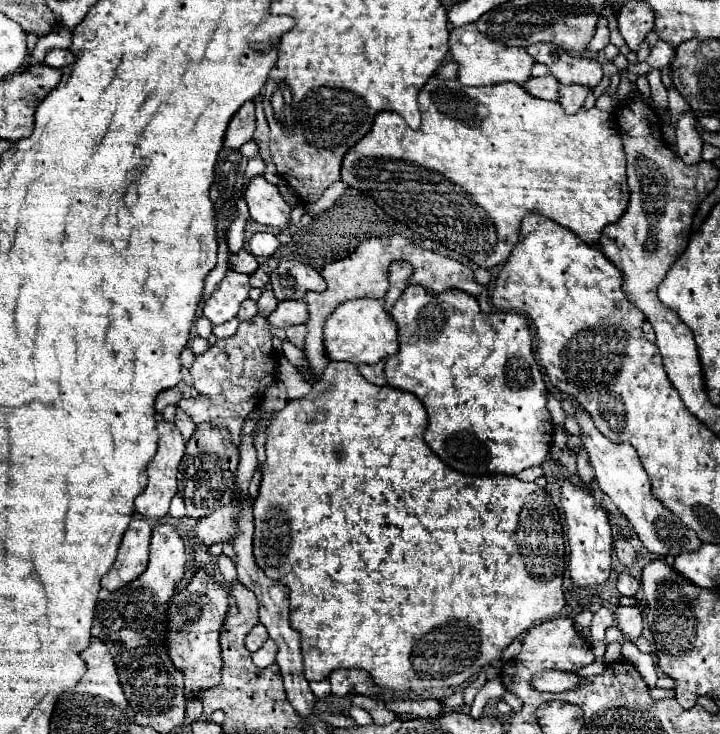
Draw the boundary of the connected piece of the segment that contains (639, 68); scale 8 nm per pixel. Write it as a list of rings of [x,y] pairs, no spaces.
[[[657,41],[657,43],[653,45],[647,61],[637,63],[637,65],[629,63],[629,69],[631,69],[635,75],[641,75],[641,73],[647,73],[647,71],[653,69],[653,67],[657,67],[657,69],[667,67],[667,65],[671,63],[671,59],[673,59],[673,49],[671,49],[671,45],[667,45],[667,41]]]

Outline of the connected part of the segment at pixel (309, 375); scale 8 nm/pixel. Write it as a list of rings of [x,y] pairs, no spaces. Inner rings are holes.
[[[399,225],[397,231],[393,233],[379,233],[379,237],[371,237],[371,241],[363,241],[359,249],[347,253],[347,257],[339,257],[339,261],[319,261],[321,263],[321,275],[327,281],[325,293],[307,293],[303,301],[309,307],[309,319],[305,323],[307,333],[305,333],[305,343],[303,343],[303,353],[307,367],[295,367],[297,373],[303,377],[303,381],[311,383],[317,377],[323,375],[323,369],[331,359],[325,357],[325,345],[323,345],[323,327],[329,315],[349,299],[359,299],[359,297],[385,297],[387,293],[387,269],[391,261],[405,261],[413,267],[413,274],[409,279],[410,285],[423,285],[433,293],[441,293],[443,289],[461,289],[471,293],[473,297],[479,297],[487,287],[477,283],[473,279],[473,269],[451,259],[440,255],[435,251],[430,251],[418,246],[415,243],[415,233],[409,231],[405,225]]]

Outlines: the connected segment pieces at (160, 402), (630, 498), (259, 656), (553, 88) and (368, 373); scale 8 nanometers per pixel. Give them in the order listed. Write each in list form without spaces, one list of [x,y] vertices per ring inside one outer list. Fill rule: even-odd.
[[[181,387],[165,389],[165,391],[161,391],[161,393],[157,395],[157,399],[155,399],[155,409],[161,413],[167,405],[171,405],[171,403],[179,403],[179,399],[183,399],[183,397],[185,397],[185,395],[183,395]]]
[[[585,409],[575,411],[575,421],[581,425],[581,443],[587,453],[589,465],[595,471],[599,489],[605,495],[609,495],[613,499],[613,503],[619,507],[619,511],[629,519],[637,537],[647,547],[647,551],[661,555],[661,557],[665,557],[665,555],[677,557],[683,551],[695,551],[701,545],[699,537],[695,535],[695,531],[691,531],[687,525],[683,525],[679,521],[679,517],[675,517],[673,513],[667,513],[667,509],[659,501],[653,499],[649,477],[647,477],[645,469],[641,467],[637,451],[627,443],[615,443],[615,441],[607,439],[603,433],[599,433],[595,423],[591,421],[591,415]]]
[[[267,639],[263,643],[263,647],[253,653],[253,663],[257,667],[267,667],[267,665],[275,663],[275,653],[277,653],[277,645],[271,639]]]
[[[551,75],[533,77],[523,87],[535,97],[549,99],[549,101],[559,101],[559,81],[555,81],[555,77],[551,77]]]
[[[379,361],[379,363],[375,363],[375,365],[359,365],[357,369],[359,369],[359,373],[361,373],[369,383],[385,385],[387,381],[385,381],[383,367],[385,367],[385,363],[383,363],[383,361]]]

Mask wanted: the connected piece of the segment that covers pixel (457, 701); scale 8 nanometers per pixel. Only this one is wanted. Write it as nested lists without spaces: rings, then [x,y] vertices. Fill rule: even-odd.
[[[457,691],[445,699],[441,699],[441,713],[447,713],[447,711],[457,711],[459,707],[463,705],[463,693]]]

